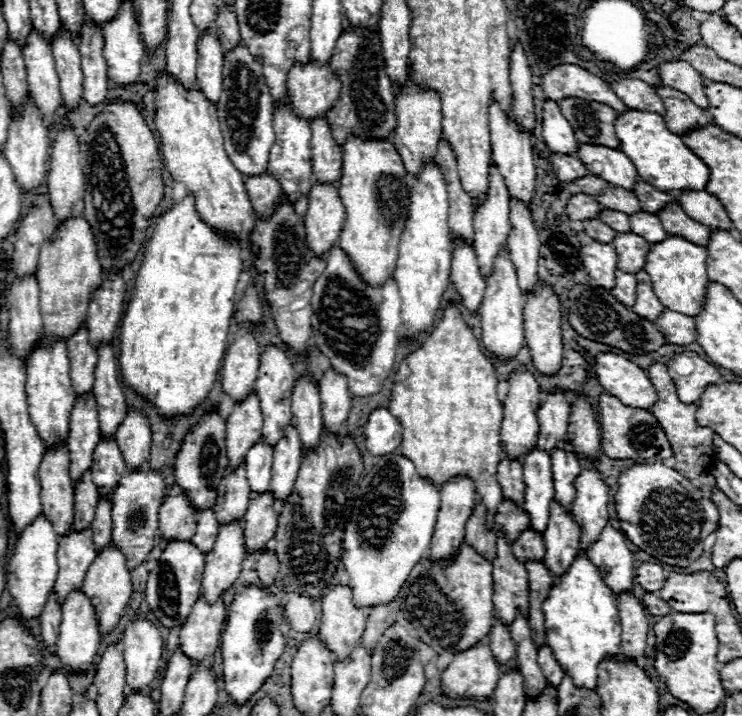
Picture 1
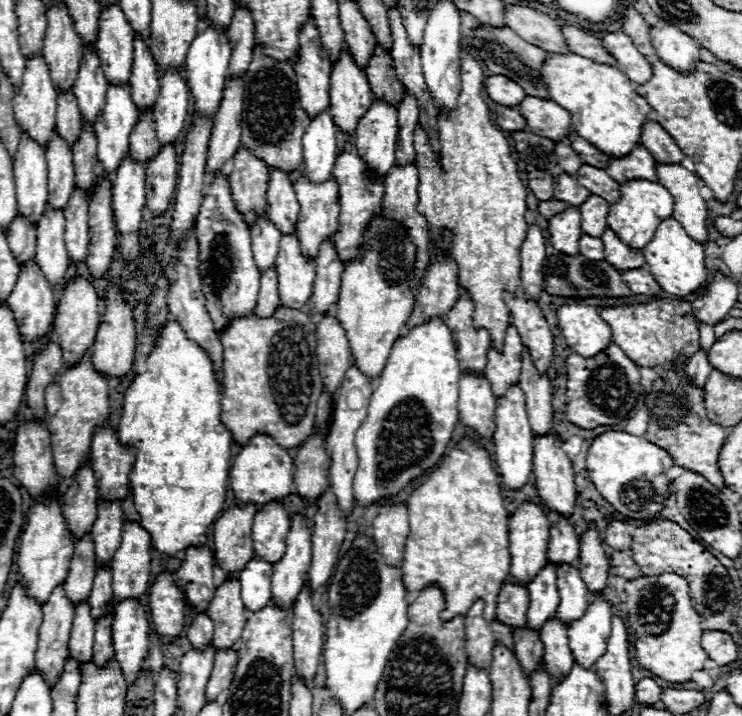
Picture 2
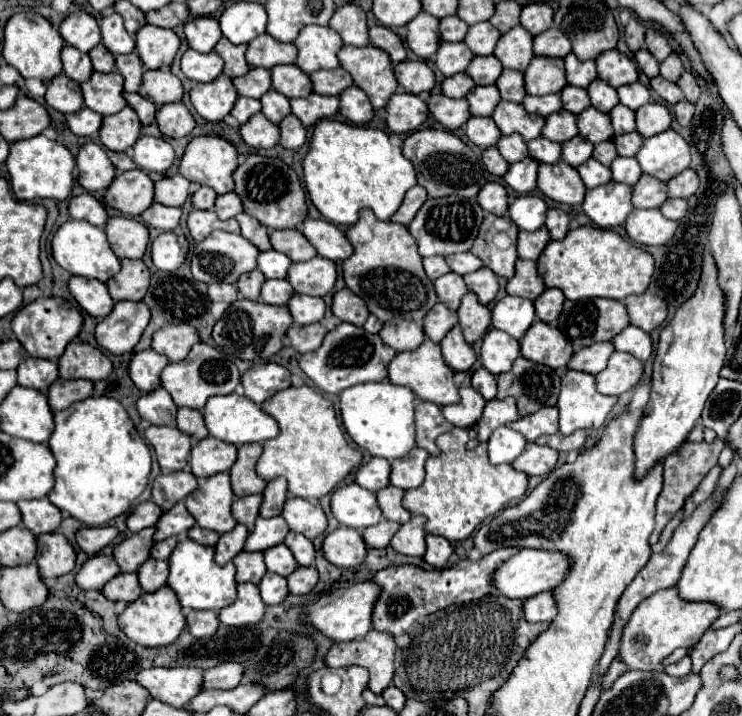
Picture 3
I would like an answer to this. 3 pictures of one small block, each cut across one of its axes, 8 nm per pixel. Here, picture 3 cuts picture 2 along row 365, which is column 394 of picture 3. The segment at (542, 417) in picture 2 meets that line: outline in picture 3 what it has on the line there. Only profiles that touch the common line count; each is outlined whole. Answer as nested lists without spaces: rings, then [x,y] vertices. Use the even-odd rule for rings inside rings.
[[[382,520],[380,524],[374,524],[372,528],[366,528],[362,538],[366,542],[368,548],[384,548],[388,546],[390,538],[394,536],[394,532],[400,528],[398,522],[390,522],[390,520]]]

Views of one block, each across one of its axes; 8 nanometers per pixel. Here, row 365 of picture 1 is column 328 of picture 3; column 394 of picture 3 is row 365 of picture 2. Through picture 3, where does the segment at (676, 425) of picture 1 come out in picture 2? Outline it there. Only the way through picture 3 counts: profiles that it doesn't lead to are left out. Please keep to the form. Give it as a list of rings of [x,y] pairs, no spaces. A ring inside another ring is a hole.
[[[658,298],[648,304],[624,304],[624,306],[610,306],[598,308],[602,320],[612,328],[612,340],[626,352],[640,366],[656,366],[664,362],[674,362],[678,352],[692,356],[698,344],[698,324],[692,316],[692,302],[688,300],[672,300],[672,298]]]

